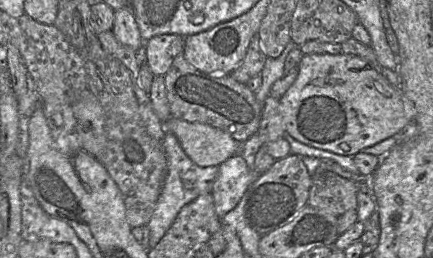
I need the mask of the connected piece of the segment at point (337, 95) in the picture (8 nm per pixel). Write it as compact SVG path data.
M328 53L303 55L298 64L298 76L291 87L284 93L279 101L279 111L282 117L282 124L287 134L295 140L308 146L327 150L340 156L353 157L362 152L364 148L371 147L395 134L401 132L410 122L414 122L414 107L412 103L405 98L401 88L397 88L377 71L370 63L356 55L343 54L332 55Z

